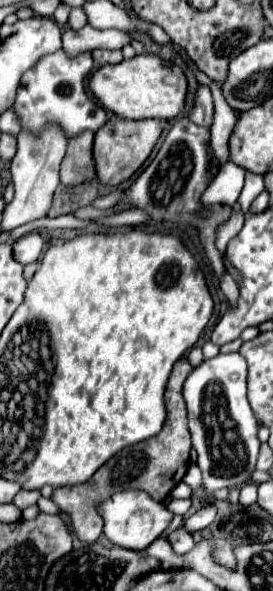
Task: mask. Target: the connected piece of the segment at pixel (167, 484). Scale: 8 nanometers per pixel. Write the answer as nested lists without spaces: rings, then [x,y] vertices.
[[[182,356],[174,364],[174,370],[170,374],[166,394],[164,394],[168,418],[156,436],[148,438],[146,442],[122,448],[102,468],[98,468],[98,472],[88,482],[84,482],[80,486],[62,486],[62,488],[54,490],[52,500],[60,506],[62,512],[70,514],[74,530],[82,542],[92,544],[102,534],[104,522],[102,522],[102,516],[98,514],[98,506],[106,498],[110,498],[110,494],[138,488],[138,490],[148,492],[154,500],[162,502],[170,494],[170,490],[178,482],[182,482],[182,478],[190,466],[190,446],[192,446],[190,430],[188,430],[188,422],[186,422],[186,402],[182,398],[182,386],[192,370],[194,368],[190,366],[190,362],[186,362],[186,356]]]

